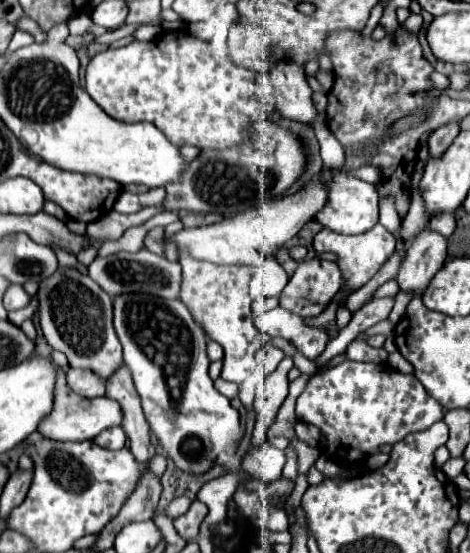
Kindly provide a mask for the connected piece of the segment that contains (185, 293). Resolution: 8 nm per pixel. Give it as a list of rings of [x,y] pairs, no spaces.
[[[187,254],[179,256],[183,266],[181,302],[187,306],[195,322],[203,328],[205,336],[219,342],[225,350],[221,378],[241,384],[255,370],[255,352],[263,342],[269,342],[253,324],[253,296],[249,294],[251,270],[247,266],[215,266],[211,262],[193,260]]]

